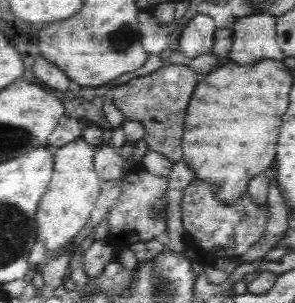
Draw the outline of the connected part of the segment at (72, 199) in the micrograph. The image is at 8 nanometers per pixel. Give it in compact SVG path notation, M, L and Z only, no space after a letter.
M75 138L74 141L52 150L54 160L53 172L46 193L43 193L36 212L37 240L41 241L46 250L55 251L71 244L72 239L88 225L96 200L100 195L101 177L93 166L93 157L97 146L87 143L84 138Z

